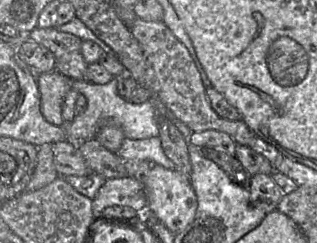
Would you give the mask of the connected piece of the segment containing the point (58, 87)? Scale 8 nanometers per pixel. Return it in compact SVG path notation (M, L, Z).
M54 70L36 74L41 99L41 113L45 120L55 126L65 126L62 117L62 103L72 89L73 80Z

